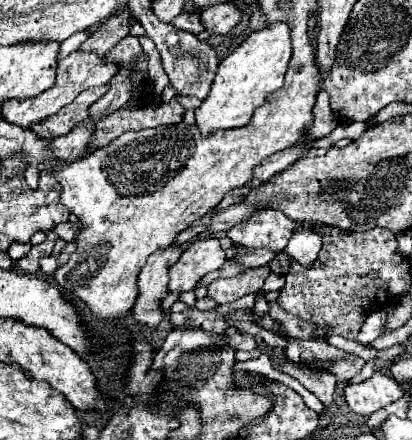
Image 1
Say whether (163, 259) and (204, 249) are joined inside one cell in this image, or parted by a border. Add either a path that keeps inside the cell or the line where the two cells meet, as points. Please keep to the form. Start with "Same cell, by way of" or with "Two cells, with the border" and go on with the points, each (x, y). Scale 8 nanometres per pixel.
Two cells, with the border (167, 294), (167, 287), (169, 282), (169, 269), (178, 261), (178, 258), (180, 258), (180, 256), (182, 255), (183, 247)

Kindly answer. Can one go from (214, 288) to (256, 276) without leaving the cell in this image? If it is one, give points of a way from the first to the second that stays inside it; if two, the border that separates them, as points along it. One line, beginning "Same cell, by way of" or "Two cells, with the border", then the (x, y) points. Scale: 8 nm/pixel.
Same cell, by way of (235, 287)

